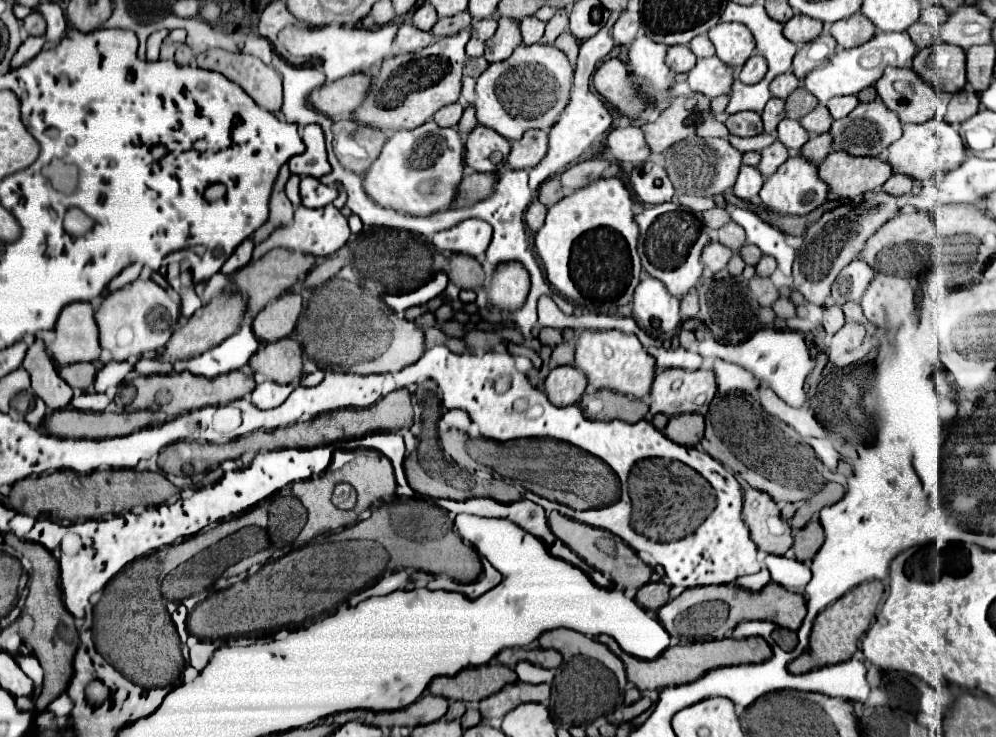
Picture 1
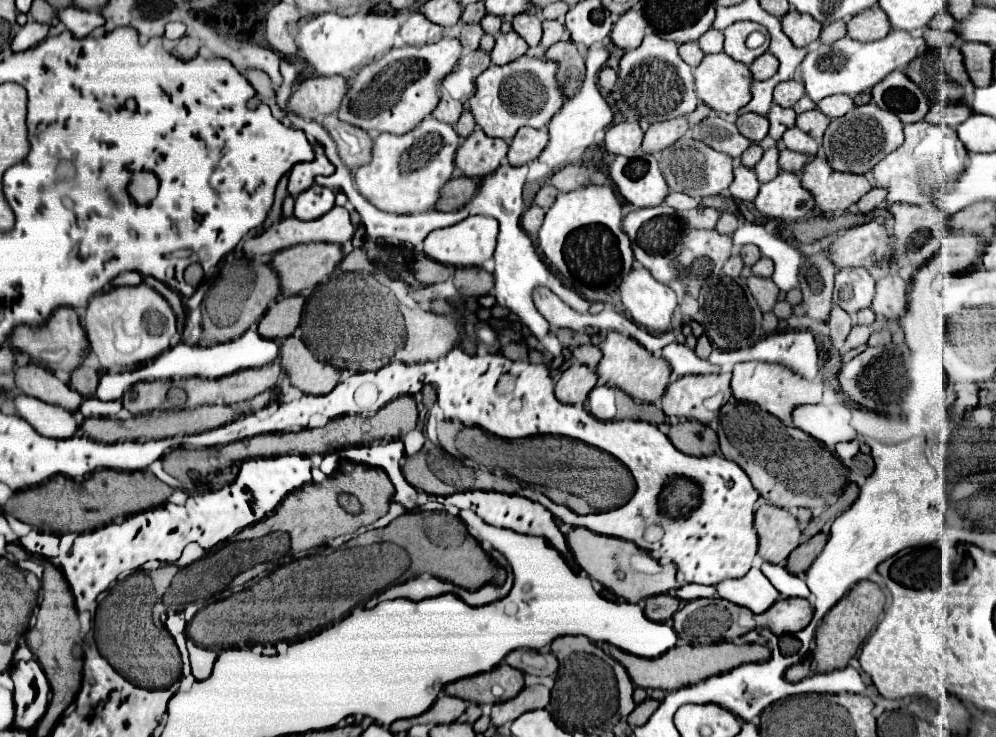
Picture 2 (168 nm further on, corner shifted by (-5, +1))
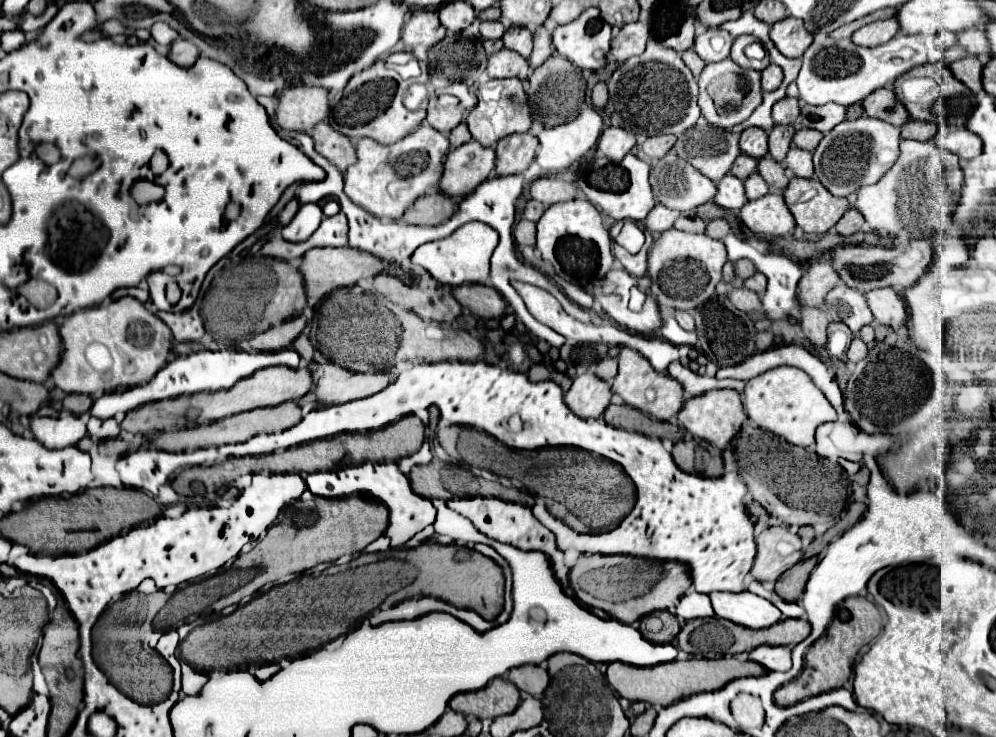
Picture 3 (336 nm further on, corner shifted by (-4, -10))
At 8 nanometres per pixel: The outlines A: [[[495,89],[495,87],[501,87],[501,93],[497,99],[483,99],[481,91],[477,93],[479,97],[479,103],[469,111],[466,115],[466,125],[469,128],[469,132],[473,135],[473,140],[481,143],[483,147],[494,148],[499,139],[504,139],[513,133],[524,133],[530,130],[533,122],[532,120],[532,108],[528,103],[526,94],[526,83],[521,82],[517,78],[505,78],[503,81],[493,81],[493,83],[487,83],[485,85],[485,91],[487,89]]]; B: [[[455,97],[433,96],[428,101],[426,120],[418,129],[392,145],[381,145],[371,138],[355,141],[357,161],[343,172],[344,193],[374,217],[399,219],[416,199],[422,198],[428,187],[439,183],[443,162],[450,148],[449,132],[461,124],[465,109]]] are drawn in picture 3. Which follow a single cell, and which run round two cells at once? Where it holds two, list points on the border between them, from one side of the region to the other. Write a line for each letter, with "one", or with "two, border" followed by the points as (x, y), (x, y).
A: one
B: two, border (425, 122), (428, 122), (447, 136)

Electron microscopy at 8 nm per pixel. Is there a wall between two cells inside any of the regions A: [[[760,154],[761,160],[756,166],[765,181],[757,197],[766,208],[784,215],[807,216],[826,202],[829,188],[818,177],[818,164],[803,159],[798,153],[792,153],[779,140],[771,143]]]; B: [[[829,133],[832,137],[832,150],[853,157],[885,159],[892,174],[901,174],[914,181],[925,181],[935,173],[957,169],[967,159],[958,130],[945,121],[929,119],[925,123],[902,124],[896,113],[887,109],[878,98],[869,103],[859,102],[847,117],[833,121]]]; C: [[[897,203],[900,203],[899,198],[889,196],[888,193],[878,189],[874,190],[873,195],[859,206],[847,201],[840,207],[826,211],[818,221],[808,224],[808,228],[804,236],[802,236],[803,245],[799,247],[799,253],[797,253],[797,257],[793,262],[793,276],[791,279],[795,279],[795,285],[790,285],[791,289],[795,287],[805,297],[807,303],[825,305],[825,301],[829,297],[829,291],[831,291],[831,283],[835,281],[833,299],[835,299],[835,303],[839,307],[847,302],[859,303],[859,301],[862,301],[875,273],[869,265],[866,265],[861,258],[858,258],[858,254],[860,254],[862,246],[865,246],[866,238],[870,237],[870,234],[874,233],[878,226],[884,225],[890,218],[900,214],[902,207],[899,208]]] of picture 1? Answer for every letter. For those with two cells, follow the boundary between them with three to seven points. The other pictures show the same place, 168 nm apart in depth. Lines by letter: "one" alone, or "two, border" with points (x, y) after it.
A: two, border (791, 152), (775, 171), (765, 178)
B: two, border (902, 124), (901, 136), (887, 148), (885, 158)
C: two, border (858, 258), (851, 261), (835, 277), (835, 280)

